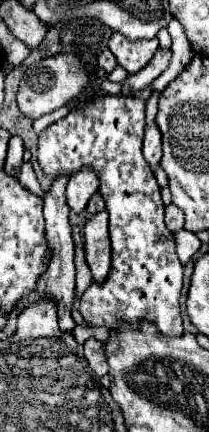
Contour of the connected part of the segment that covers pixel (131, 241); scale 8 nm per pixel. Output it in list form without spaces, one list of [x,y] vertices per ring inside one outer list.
[[[98,93],[84,109],[72,109],[64,119],[48,125],[40,133],[38,163],[46,175],[58,177],[62,173],[76,173],[84,165],[92,165],[94,171],[102,171],[102,197],[109,214],[109,235],[112,262],[104,285],[92,283],[80,297],[80,315],[90,325],[104,325],[108,329],[132,327],[140,329],[142,321],[154,323],[166,337],[184,333],[180,315],[180,289],[182,289],[182,263],[174,249],[174,235],[164,225],[164,203],[160,199],[160,187],[148,163],[142,157],[144,135],[144,107],[146,101],[138,97],[112,97]]]

